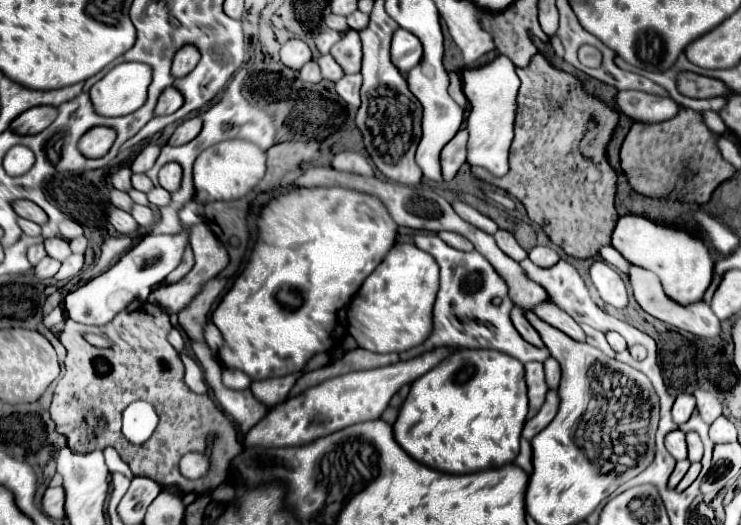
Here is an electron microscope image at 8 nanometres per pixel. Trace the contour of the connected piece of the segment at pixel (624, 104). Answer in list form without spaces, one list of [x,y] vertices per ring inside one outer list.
[[[620,90],[616,94],[614,102],[622,114],[626,114],[634,122],[642,122],[642,124],[664,122],[678,114],[678,104],[672,102],[672,98],[650,96],[646,92],[638,92],[638,90]]]

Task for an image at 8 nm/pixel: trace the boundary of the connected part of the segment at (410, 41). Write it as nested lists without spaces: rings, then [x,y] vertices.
[[[398,28],[394,32],[394,38],[392,38],[392,62],[402,74],[408,74],[420,62],[422,55],[422,44],[416,36],[402,30],[402,28]]]

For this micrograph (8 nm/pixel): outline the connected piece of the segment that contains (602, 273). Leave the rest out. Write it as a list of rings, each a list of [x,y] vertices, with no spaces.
[[[594,262],[590,268],[590,276],[606,304],[618,310],[624,310],[628,306],[628,288],[618,270],[608,266],[606,262]]]

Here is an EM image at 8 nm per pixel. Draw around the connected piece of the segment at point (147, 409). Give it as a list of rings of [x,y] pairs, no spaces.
[[[132,402],[122,414],[122,434],[132,444],[144,444],[158,426],[158,416],[152,404]]]

